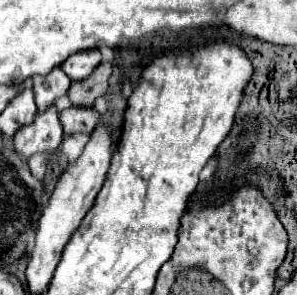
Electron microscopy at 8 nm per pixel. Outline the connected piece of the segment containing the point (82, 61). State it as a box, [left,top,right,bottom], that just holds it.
[61,50,101,80]

